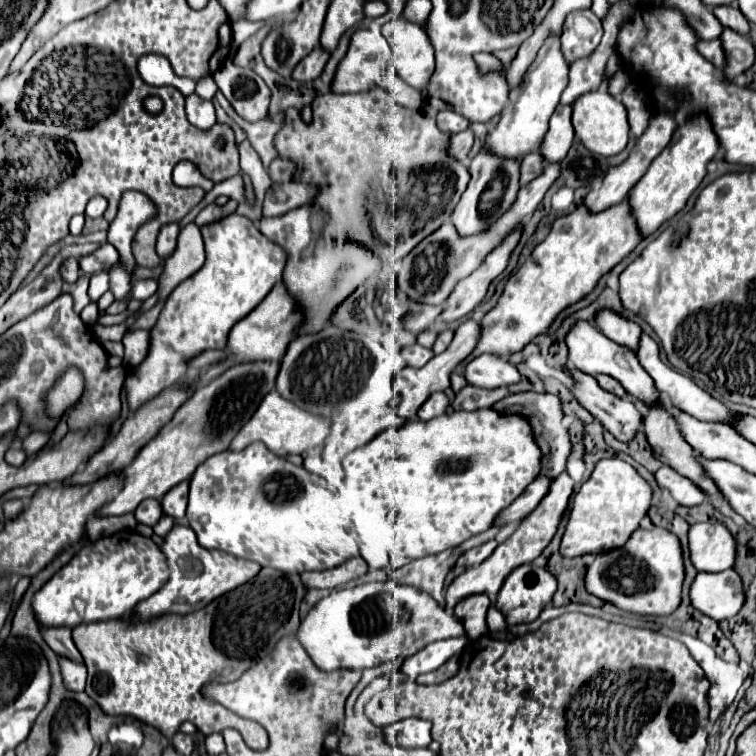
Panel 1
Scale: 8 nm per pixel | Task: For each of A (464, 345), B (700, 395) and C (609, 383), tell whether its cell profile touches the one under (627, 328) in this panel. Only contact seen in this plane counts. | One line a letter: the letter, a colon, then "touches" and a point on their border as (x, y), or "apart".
A: apart
B: touches (638, 341)
C: apart

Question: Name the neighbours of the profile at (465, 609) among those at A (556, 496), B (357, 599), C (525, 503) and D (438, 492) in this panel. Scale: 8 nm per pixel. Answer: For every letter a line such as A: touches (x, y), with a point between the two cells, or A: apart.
A: touches (466, 597)
B: touches (464, 628)
C: apart
D: apart

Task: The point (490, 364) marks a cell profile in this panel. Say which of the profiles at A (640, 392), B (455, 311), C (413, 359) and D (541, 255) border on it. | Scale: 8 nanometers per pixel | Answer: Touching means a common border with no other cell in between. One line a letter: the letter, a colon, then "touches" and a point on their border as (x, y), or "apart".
A: apart
B: apart
C: apart
D: touches (484, 353)

